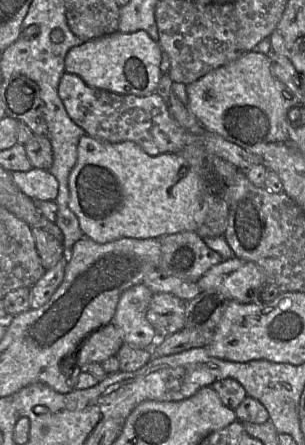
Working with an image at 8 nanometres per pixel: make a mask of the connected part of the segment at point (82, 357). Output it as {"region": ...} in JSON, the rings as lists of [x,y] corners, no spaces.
{"region":[[[110,323],[92,333],[76,353],[76,363],[82,367],[88,363],[101,364],[106,359],[116,356],[124,343],[120,330]]]}

